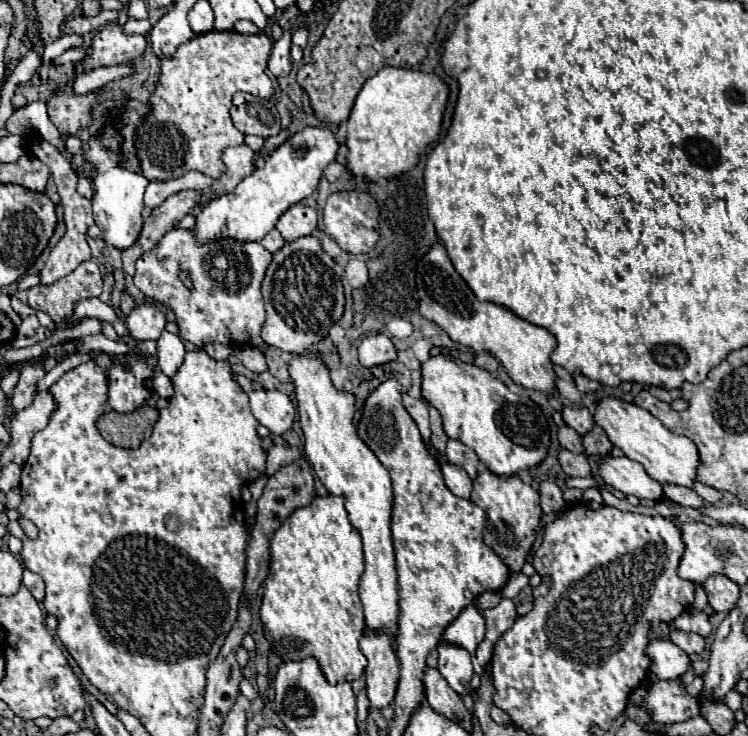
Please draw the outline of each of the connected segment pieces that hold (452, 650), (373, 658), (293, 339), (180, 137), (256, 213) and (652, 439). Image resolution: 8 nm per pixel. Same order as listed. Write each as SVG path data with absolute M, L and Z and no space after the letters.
M439 645L439 673L449 683L449 687L457 695L471 695L473 689L469 687L469 681L473 677L473 665L471 655L455 645Z
M365 633L359 641L363 655L367 657L365 683L371 709L383 709L393 703L397 681L399 681L399 661L391 639L385 633Z
M313 235L285 243L277 253L273 253L273 261L267 267L267 275L261 287L267 311L261 337L267 345L299 355L307 347L327 337L329 329L341 319L345 309L341 277L333 267L333 257L323 251L321 241Z
M209 31L195 35L191 41L179 45L173 57L161 59L159 83L149 101L151 113L135 131L135 151L141 175L147 181L169 181L173 177L183 177L187 171L199 171L213 179L225 173L225 163L221 161L223 149L243 143L243 133L235 129L229 117L231 99L237 91L251 93L259 99L273 97L275 85L267 75L267 61L271 47L273 43L265 33L241 35L237 31Z
M317 125L293 133L281 147L277 147L265 159L261 167L257 167L249 177L245 177L235 187L235 191L203 205L203 211L197 215L195 239L199 243L213 241L217 237L233 237L239 241L261 241L291 205L307 199L315 191L323 169L335 161L337 149L339 143L331 127Z
M605 397L597 405L595 423L605 429L615 447L619 447L629 459L639 461L655 481L663 485L681 485L693 489L699 467L699 453L689 437L665 429L665 425L649 411L615 397Z

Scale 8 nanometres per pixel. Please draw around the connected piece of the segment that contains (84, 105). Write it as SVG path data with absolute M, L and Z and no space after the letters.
M73 81L65 83L63 87L55 89L47 99L47 111L51 123L59 129L61 135L75 135L83 127L91 123L91 111L95 105L95 93L77 95L73 91Z

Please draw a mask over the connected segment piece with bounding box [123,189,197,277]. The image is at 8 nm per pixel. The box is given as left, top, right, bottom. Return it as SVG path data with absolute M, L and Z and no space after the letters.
M187 189L175 193L173 197L167 197L159 207L153 209L153 213L145 219L143 231L135 241L135 245L123 251L123 267L127 269L129 277L133 277L135 273L135 261L143 253L153 249L153 245L157 245L157 241L161 241L161 237L167 231L175 229L175 225L195 207L197 207L197 193L193 193L193 189Z

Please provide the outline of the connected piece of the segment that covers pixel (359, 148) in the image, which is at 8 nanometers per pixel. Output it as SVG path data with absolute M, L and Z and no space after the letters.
M383 67L375 77L365 81L347 121L349 171L369 181L411 171L419 163L421 153L437 141L443 121L441 103L447 101L449 87L439 75L419 69Z

